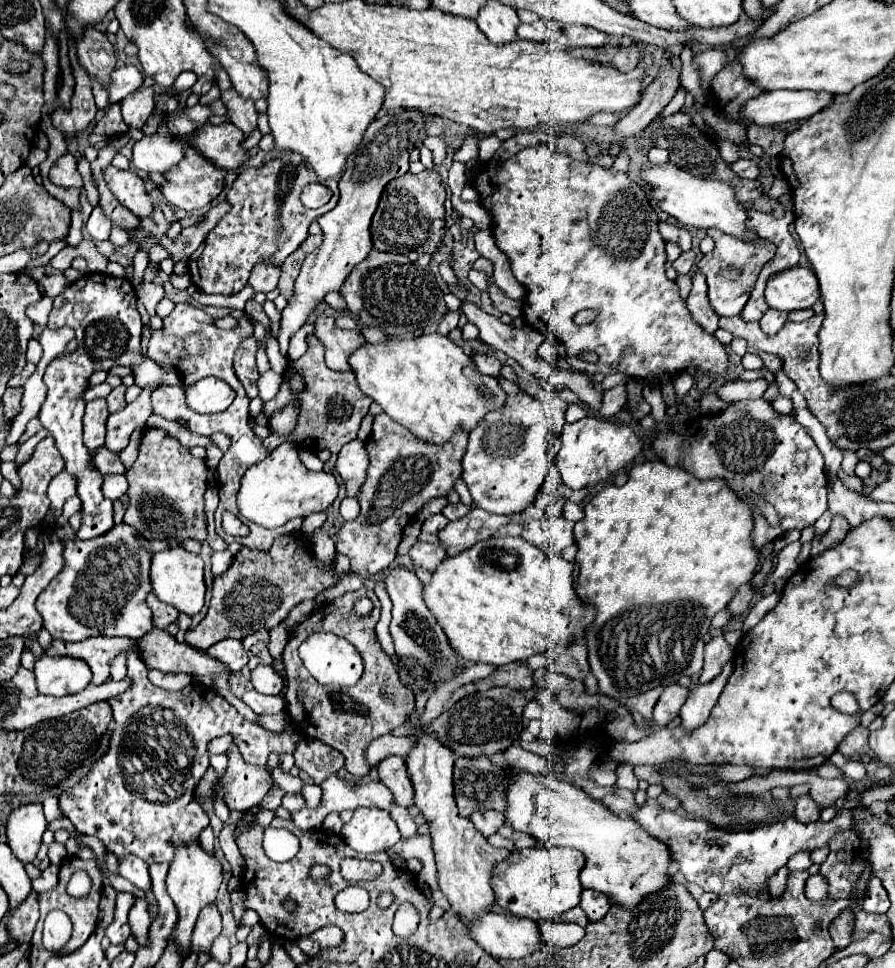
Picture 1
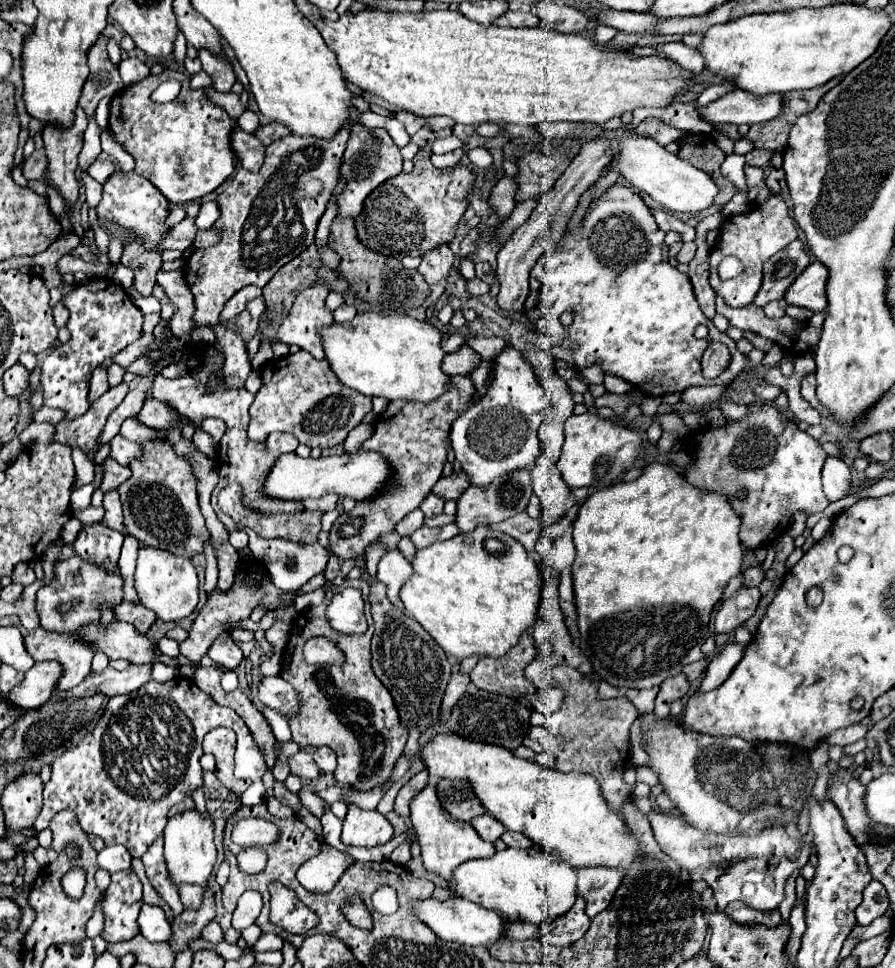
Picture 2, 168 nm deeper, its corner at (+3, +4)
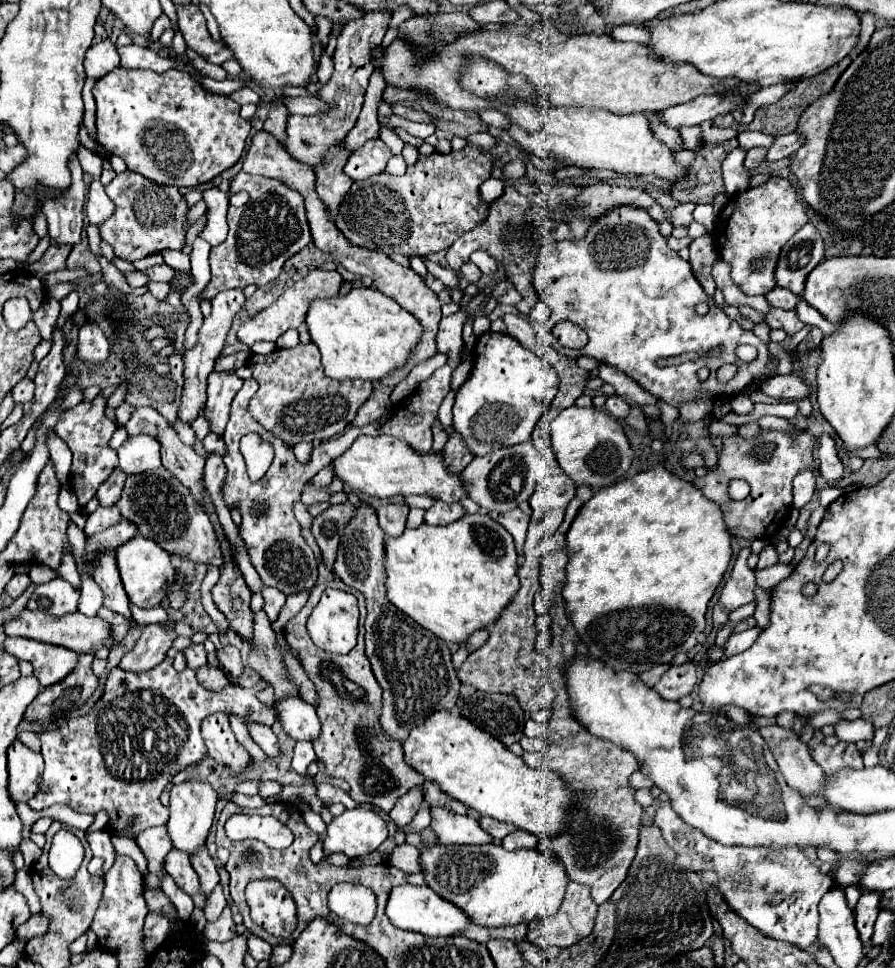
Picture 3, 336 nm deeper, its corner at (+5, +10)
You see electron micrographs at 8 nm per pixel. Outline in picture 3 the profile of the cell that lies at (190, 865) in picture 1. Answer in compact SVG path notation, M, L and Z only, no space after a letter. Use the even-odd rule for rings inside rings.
M187 780L187 782L175 784L171 788L171 806L169 806L171 816L169 816L169 822L167 822L167 832L169 832L173 848L185 850L187 854L195 854L199 848L205 846L209 828L213 824L215 802L217 802L217 794L207 782Z

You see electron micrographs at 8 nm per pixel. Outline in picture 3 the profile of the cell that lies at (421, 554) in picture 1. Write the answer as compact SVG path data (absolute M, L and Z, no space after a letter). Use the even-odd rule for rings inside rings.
M435 502L427 512L425 512L425 522L431 526L447 526L455 520L459 520L465 514L465 510L459 504L445 504L445 502Z

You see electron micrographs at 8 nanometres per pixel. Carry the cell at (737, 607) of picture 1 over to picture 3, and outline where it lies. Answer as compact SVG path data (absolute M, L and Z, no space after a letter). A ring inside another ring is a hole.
M767 544L767 546L763 548L763 552L759 554L757 570L763 570L763 568L767 568L767 566L773 566L773 564L777 564L777 552L775 552L775 548L773 548L771 544Z

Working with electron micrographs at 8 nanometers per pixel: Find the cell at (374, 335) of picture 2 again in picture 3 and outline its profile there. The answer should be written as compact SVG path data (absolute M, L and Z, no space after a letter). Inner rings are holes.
M353 288L347 296L313 300L307 312L311 340L321 350L325 374L333 380L367 380L375 382L403 368L415 346L421 342L423 326L403 310L393 298L377 288Z

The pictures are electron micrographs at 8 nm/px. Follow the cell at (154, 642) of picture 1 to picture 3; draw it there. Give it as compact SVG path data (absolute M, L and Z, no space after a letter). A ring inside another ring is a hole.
M23 610L17 620L5 622L5 632L7 632L7 636L23 636L23 638L31 638L31 640L39 640L39 642L47 642L47 644L55 644L55 646L65 646L79 654L95 654L101 648L111 650L119 644L113 638L113 630L111 630L109 622L105 622L99 616L89 618L81 612L73 612L73 614L65 614L65 616L51 616L51 614Z

